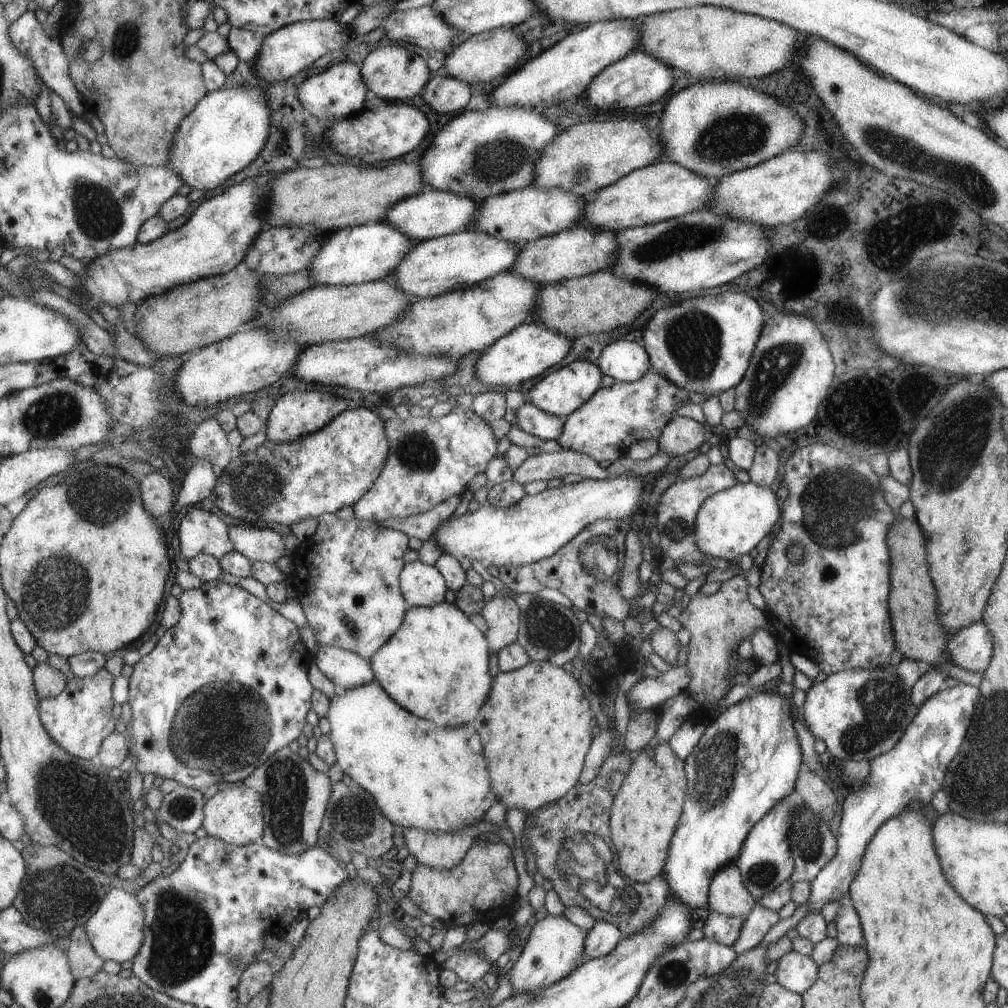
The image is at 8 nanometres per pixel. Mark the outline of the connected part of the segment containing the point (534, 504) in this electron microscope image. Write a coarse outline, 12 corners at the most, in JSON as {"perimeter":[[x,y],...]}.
{"perimeter":[[643,476],[486,503],[435,538],[497,568],[554,556],[595,520],[639,513]]}

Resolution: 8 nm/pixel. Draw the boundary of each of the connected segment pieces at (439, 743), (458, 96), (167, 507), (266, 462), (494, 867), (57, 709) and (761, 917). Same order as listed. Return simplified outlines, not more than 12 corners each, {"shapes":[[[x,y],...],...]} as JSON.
{"shapes":[[[378,681],[339,688],[339,767],[404,829],[461,832],[502,801],[467,724]],[[433,76],[420,98],[449,114],[471,102],[471,84]],[[159,470],[141,480],[142,502],[161,520],[175,506],[175,486]],[[341,412],[235,453],[211,499],[267,528],[353,508],[383,475],[386,422]],[[503,841],[451,870],[418,864],[408,897],[446,927],[511,918],[519,872]],[[109,670],[68,680],[41,700],[50,735],[73,756],[97,758],[115,732]],[[756,902],[731,944],[736,954],[756,946],[778,920]]]}

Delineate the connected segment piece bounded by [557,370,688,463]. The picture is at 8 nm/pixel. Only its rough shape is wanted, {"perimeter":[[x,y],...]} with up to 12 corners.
{"perimeter":[[652,370],[600,387],[562,449],[613,463],[657,440],[687,403]]}

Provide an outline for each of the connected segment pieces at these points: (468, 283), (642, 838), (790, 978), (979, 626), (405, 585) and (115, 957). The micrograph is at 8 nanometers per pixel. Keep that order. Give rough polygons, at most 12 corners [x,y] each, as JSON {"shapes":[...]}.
{"shapes":[[[470,228],[421,241],[393,279],[429,299],[511,272],[519,243]],[[667,742],[633,755],[609,812],[638,887],[662,873],[686,800]],[[791,950],[774,975],[783,988],[802,993],[817,980],[809,955]],[[983,620],[947,640],[950,660],[969,672],[990,664],[994,640]],[[410,562],[402,592],[410,607],[445,601],[446,577],[436,566]],[[114,888],[86,922],[101,958],[133,961],[146,939],[136,894]]]}

